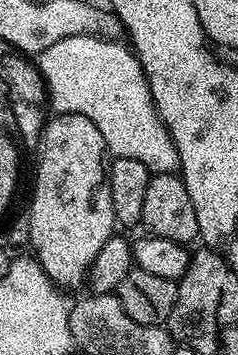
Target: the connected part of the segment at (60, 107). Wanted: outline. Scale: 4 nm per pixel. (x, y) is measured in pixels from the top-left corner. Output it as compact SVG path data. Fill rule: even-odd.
M75 35L54 41L38 56L40 74L46 84L46 99L53 112L82 114L98 127L107 150L122 159L142 161L149 172L172 173L180 155L160 122L148 91L148 76L127 46L99 35Z

